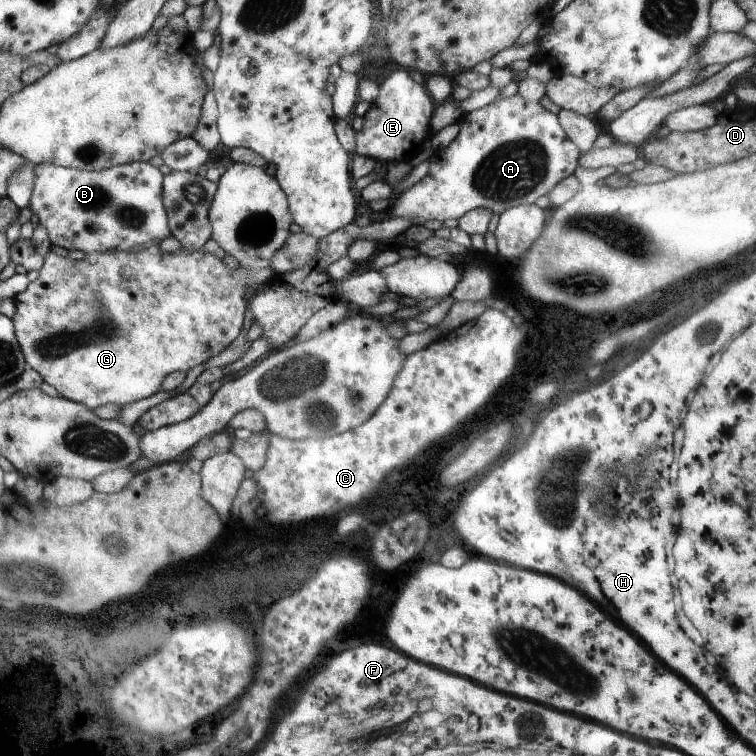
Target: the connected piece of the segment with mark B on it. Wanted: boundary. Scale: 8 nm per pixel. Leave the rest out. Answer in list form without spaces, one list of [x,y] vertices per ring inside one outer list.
[[[134,161],[101,171],[53,164],[35,165],[37,184],[30,208],[48,231],[51,244],[84,254],[149,249],[171,235],[161,204],[161,172],[147,161]]]

